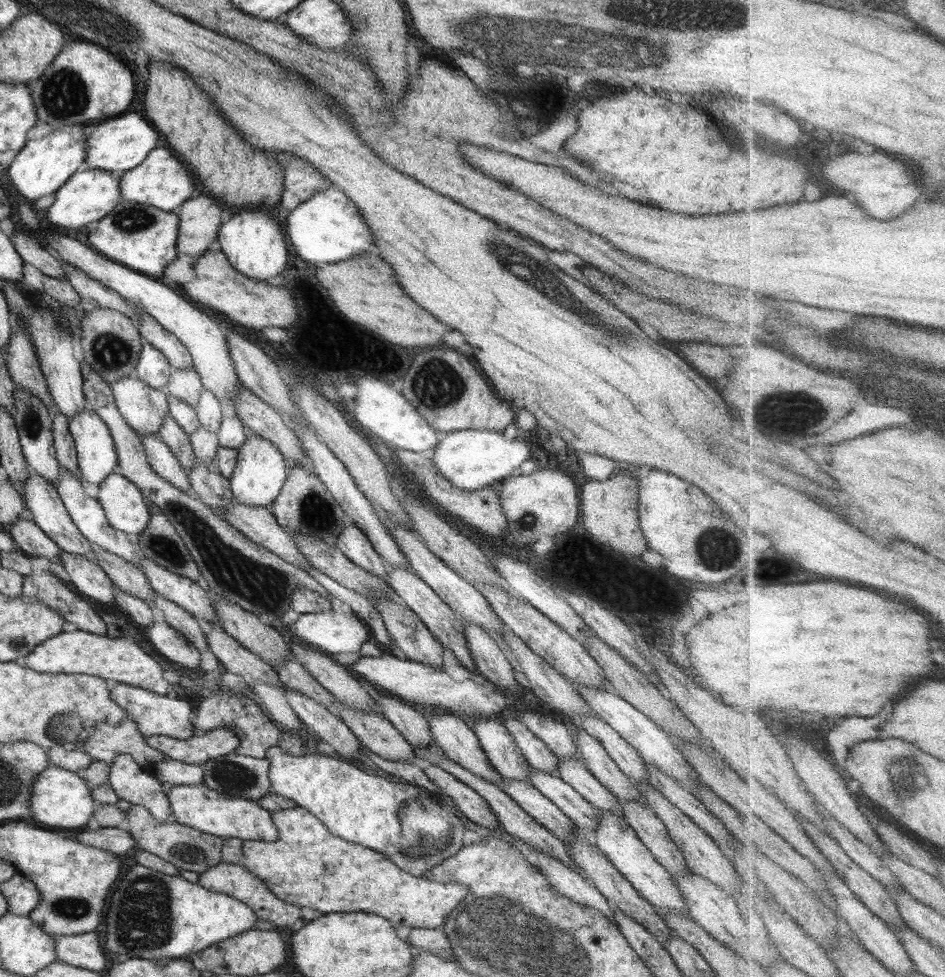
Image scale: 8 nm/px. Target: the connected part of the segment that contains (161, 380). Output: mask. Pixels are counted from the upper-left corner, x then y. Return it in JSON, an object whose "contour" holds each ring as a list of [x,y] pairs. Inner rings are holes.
{"contour":[[[144,341],[136,364],[136,376],[142,382],[157,389],[165,389],[172,367],[164,354]]]}

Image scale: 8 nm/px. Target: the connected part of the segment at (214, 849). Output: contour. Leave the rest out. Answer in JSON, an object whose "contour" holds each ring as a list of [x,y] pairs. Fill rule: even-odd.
{"contour":[[[132,805],[126,812],[127,823],[130,824],[128,833],[134,837],[138,848],[154,853],[156,856],[175,864],[180,870],[202,873],[208,868],[220,864],[222,860],[222,846],[224,839],[211,834],[200,832],[198,829],[186,827],[178,822],[160,824],[146,807]]]}

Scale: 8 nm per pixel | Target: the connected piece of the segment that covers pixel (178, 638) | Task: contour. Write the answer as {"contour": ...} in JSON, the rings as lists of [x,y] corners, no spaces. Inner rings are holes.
{"contour":[[[154,621],[148,627],[148,638],[150,638],[150,644],[170,662],[190,669],[201,666],[198,649],[166,621]]]}

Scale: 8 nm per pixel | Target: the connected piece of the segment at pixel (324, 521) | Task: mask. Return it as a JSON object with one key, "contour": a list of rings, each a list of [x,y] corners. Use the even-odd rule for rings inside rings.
{"contour":[[[291,465],[280,495],[274,500],[272,514],[276,517],[277,523],[289,533],[316,535],[332,546],[335,546],[336,537],[342,533],[342,528],[353,522],[345,516],[342,507],[331,496],[326,485],[318,479],[318,475],[308,472],[300,465]]]}

